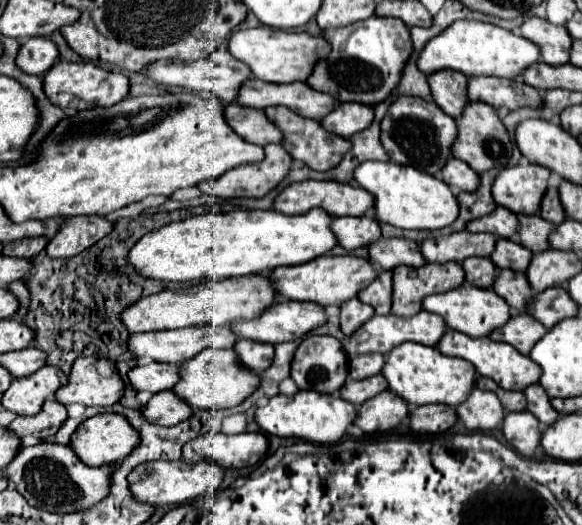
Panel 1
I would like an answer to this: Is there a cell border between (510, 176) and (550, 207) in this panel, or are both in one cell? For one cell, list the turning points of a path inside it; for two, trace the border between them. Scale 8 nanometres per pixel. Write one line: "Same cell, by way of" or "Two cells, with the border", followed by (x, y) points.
Two cells, with the border (538, 214), (538, 211), (540, 210), (541, 198), (544, 196), (545, 190), (547, 189), (547, 182), (550, 178), (551, 172)

